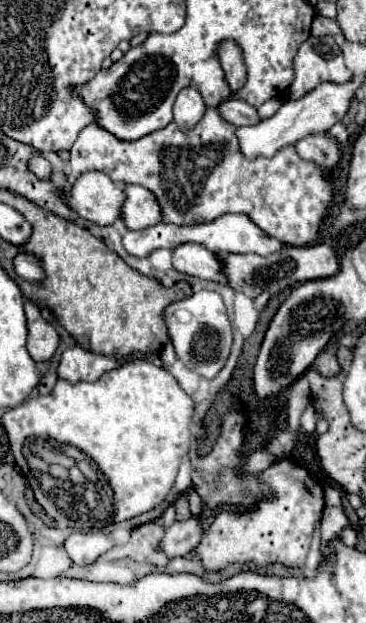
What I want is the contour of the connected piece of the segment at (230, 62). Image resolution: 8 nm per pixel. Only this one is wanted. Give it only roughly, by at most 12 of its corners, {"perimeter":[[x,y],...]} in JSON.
{"perimeter":[[235,41],[217,45],[217,59],[231,89],[229,99],[247,77],[241,47]]}

